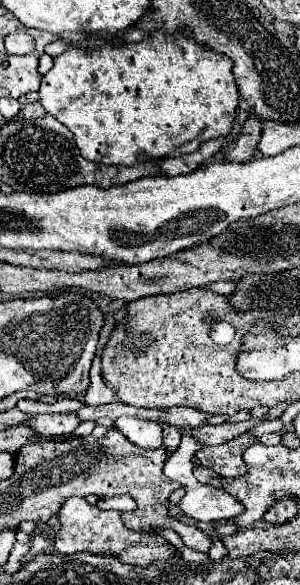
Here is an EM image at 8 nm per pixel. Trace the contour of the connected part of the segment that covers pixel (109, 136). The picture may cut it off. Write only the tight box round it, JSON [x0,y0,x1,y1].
[38,29,238,165]

